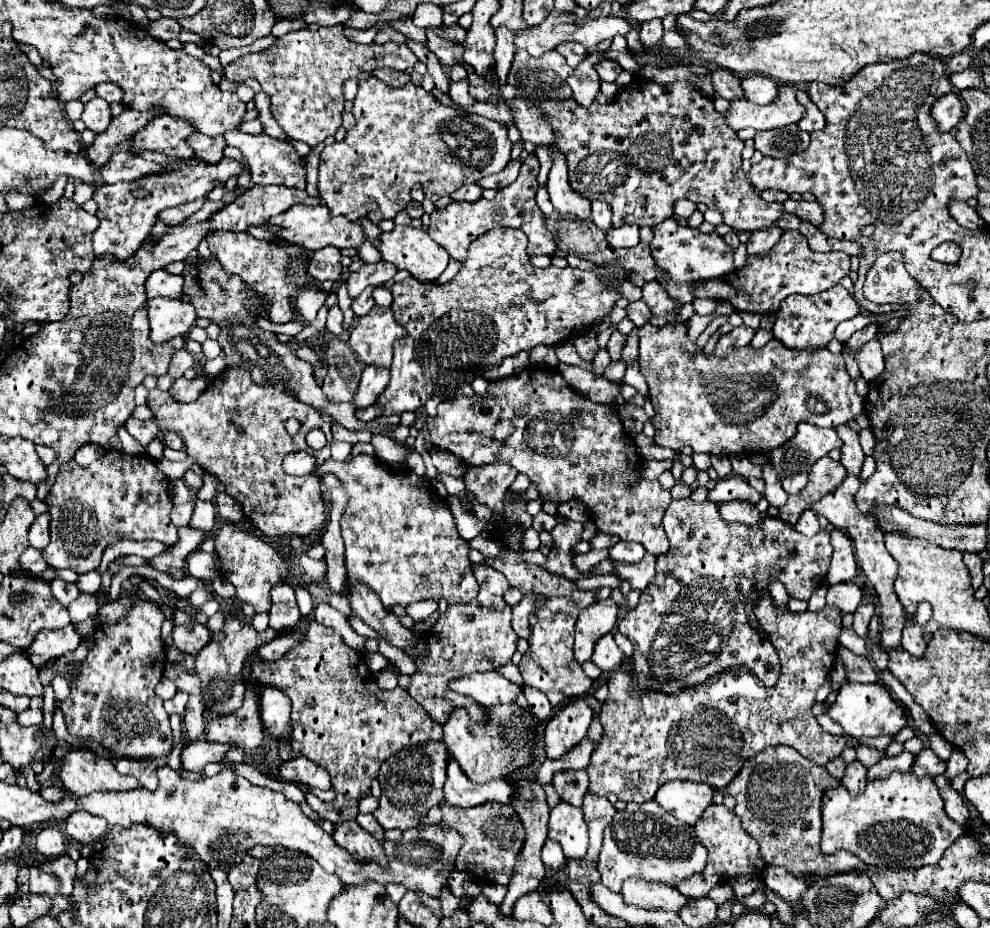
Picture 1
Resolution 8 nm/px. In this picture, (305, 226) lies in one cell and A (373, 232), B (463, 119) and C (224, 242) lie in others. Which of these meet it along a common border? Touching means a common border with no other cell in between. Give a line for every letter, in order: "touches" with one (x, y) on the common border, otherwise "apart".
A: touches (363, 230)
B: touches (338, 215)
C: touches (297, 245)

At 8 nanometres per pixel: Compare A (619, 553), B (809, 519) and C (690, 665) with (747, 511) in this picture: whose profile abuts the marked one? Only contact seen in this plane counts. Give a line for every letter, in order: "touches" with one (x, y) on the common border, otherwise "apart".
A: apart
B: apart
C: touches (734, 522)

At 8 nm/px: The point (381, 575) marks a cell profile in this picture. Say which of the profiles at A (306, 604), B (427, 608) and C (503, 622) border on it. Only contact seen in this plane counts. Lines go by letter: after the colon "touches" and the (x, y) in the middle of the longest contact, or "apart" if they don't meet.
A: apart
B: touches (422, 599)
C: touches (478, 590)

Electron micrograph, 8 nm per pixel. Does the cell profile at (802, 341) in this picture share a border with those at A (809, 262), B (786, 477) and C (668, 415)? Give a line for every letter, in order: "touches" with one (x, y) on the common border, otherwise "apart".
A: touches (802, 294)
B: apart
C: touches (796, 348)

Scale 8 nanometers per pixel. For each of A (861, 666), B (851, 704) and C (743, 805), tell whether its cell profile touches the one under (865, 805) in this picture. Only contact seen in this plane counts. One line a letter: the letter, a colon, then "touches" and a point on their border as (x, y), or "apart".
A: apart
B: apart
C: touches (821, 833)

